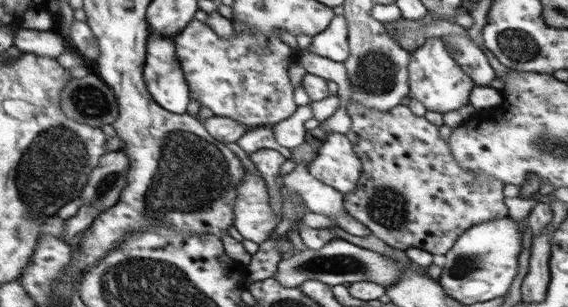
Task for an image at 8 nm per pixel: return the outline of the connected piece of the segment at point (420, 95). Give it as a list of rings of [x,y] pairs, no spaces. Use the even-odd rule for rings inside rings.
[[[429,37],[422,46],[410,52],[408,84],[409,99],[420,101],[426,111],[439,111],[442,114],[469,104],[471,90],[476,86],[476,83],[449,55],[442,37]]]

